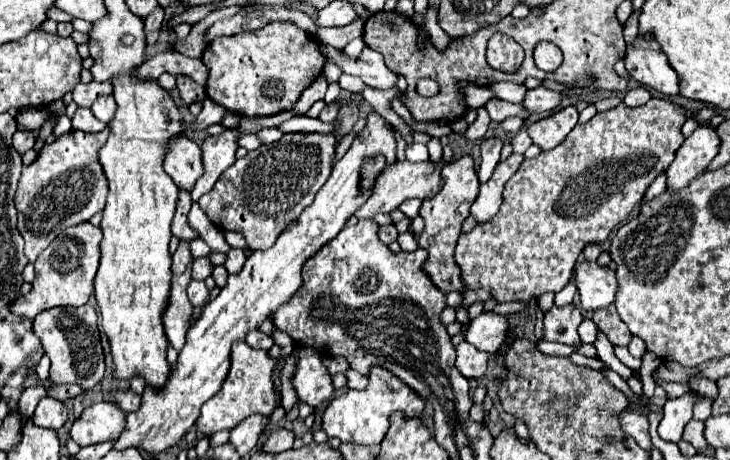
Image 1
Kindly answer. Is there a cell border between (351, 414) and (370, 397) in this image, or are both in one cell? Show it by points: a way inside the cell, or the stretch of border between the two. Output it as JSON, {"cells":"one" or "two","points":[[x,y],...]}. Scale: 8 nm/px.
{"cells":"one","points":[[362,405]]}

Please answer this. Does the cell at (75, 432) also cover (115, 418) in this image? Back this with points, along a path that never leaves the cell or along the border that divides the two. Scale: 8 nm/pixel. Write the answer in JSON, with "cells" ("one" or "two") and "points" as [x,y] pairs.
{"cells":"one","points":[[92,426]]}

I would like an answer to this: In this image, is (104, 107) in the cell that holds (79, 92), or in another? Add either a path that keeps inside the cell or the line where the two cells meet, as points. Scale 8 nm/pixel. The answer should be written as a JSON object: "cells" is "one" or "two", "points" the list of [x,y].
{"cells":"two","points":[[90,108],[96,102],[96,99],[99,99],[101,96],[112,96]]}

